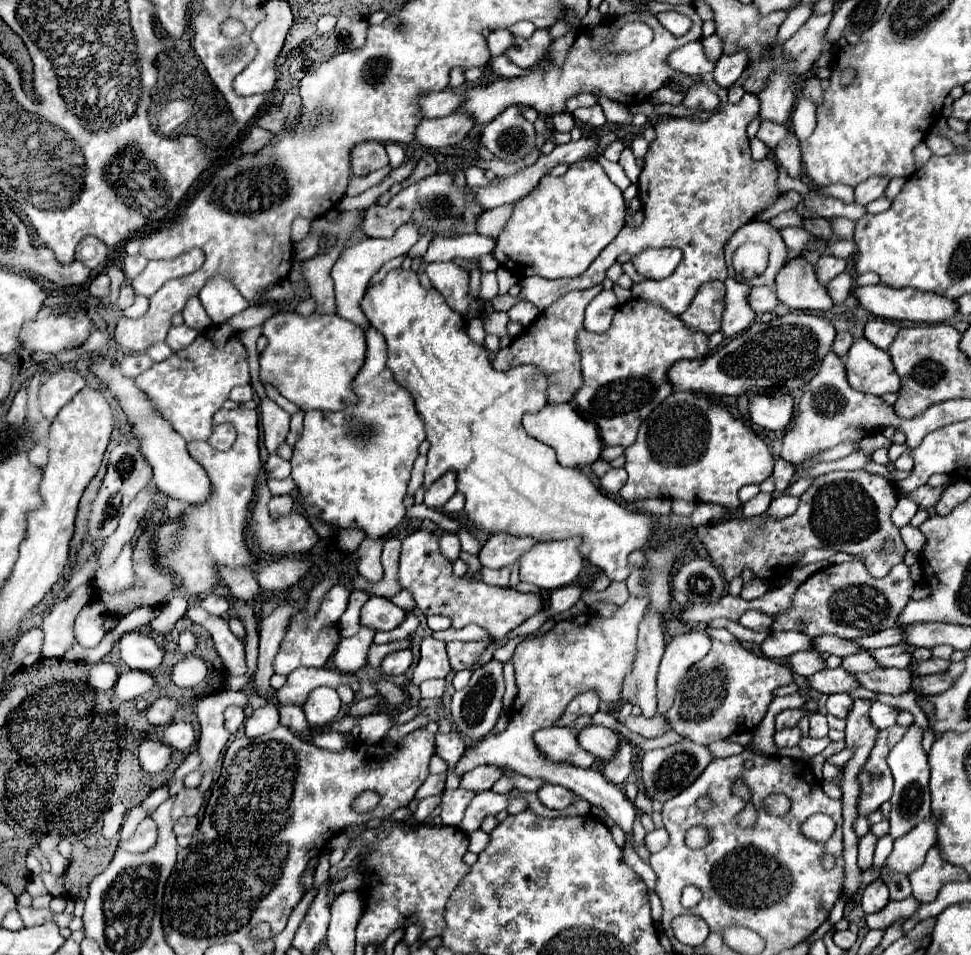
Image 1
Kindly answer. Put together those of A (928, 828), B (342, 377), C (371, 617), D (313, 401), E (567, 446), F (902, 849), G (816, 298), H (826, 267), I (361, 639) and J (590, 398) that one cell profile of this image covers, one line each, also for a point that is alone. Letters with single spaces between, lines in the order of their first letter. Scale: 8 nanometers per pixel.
A F
B D
C
E
G
H
I
J

